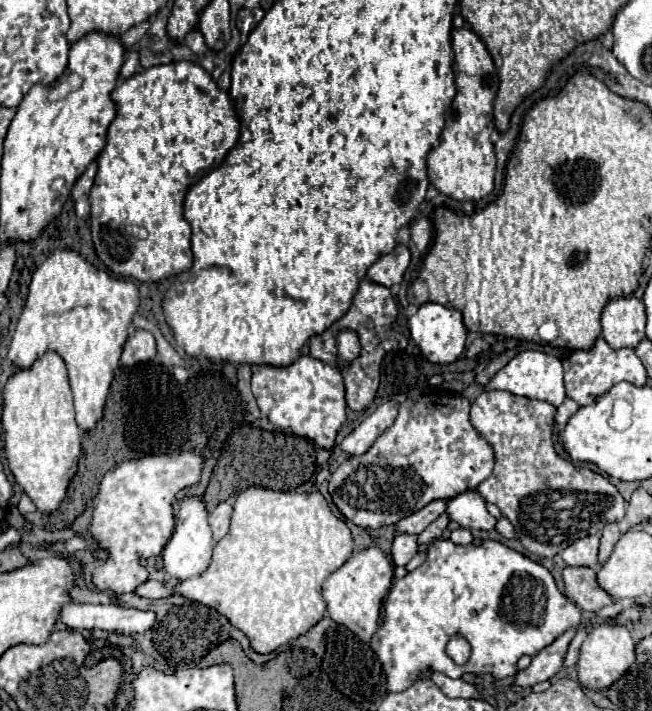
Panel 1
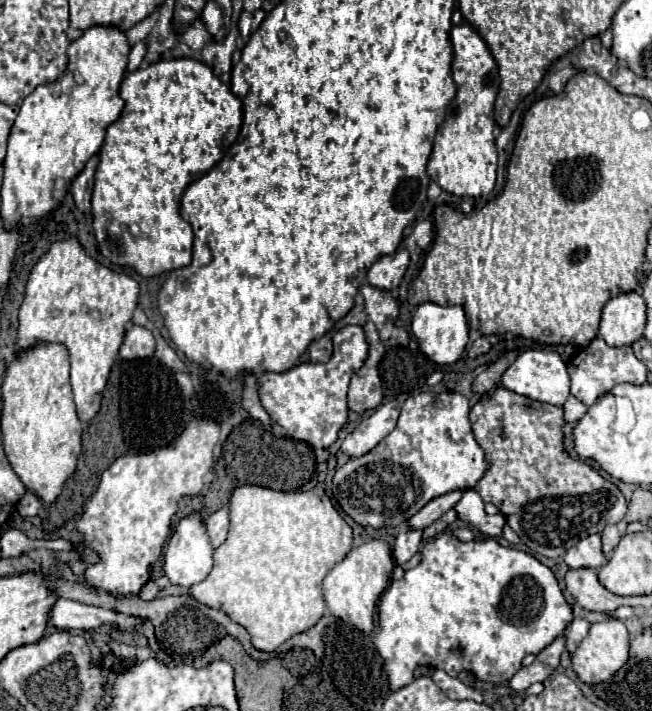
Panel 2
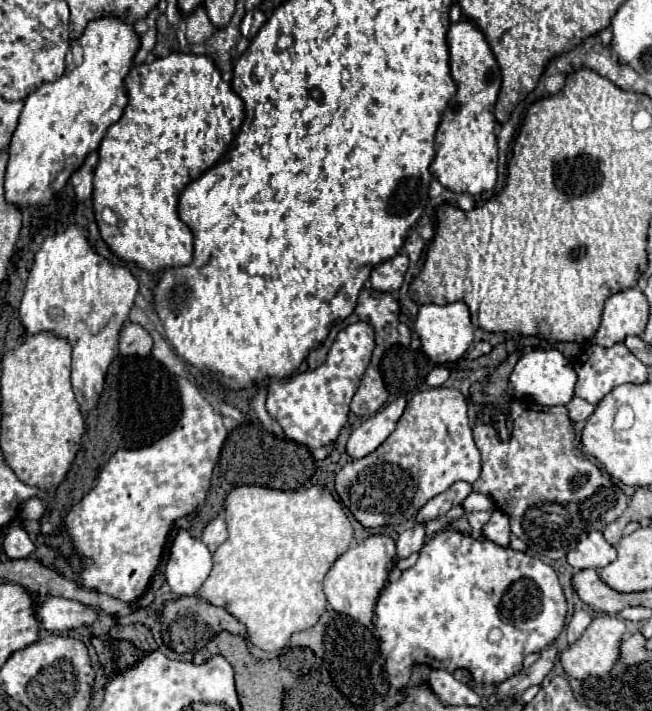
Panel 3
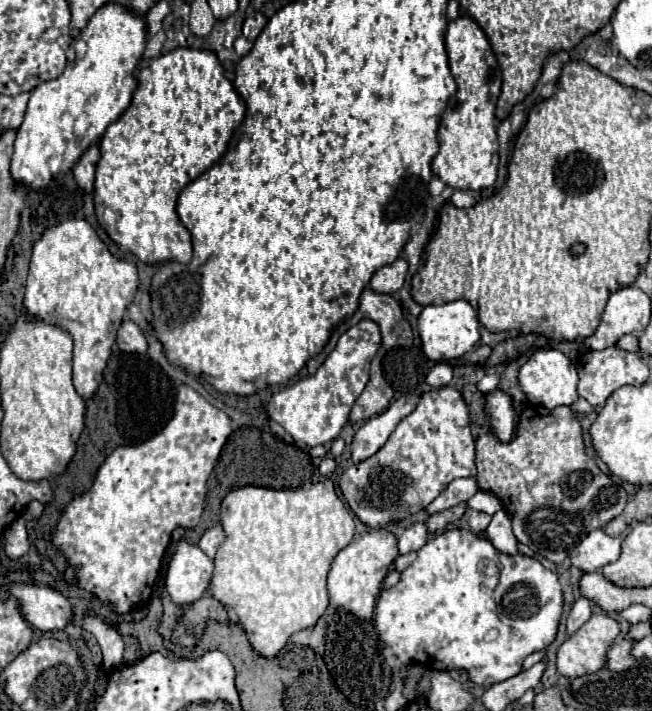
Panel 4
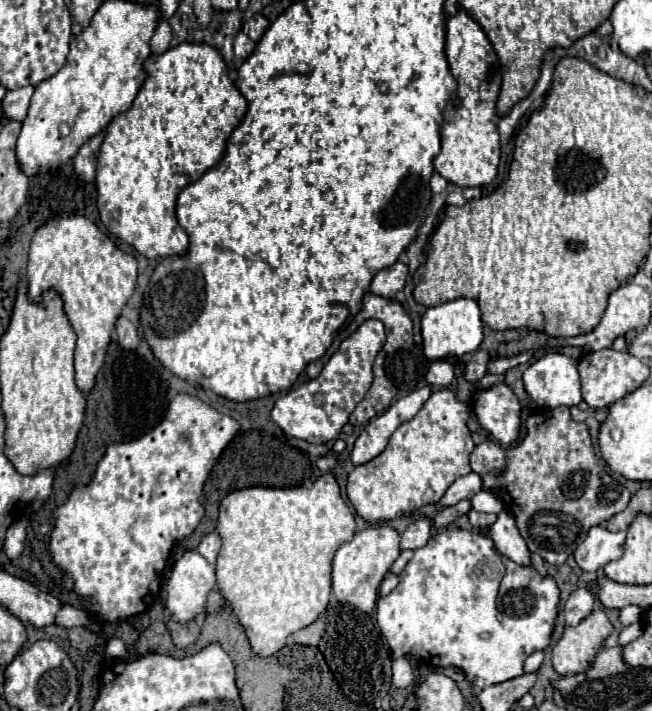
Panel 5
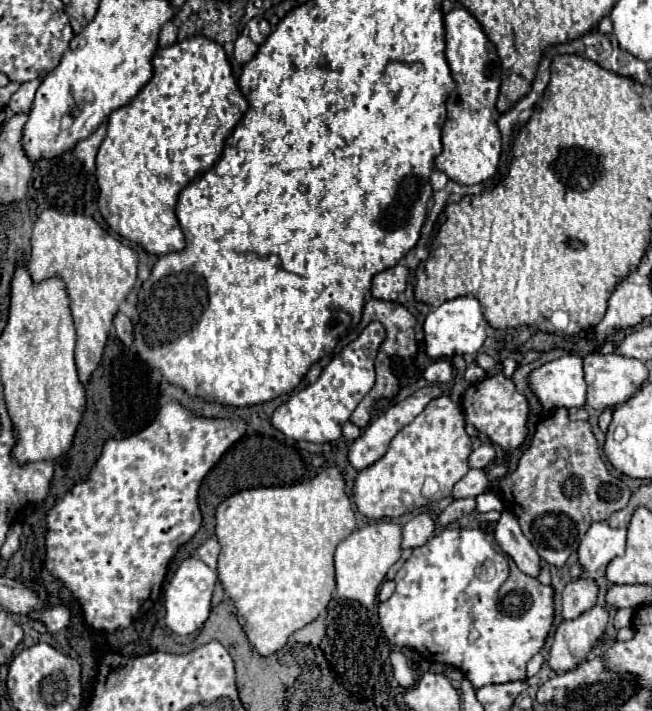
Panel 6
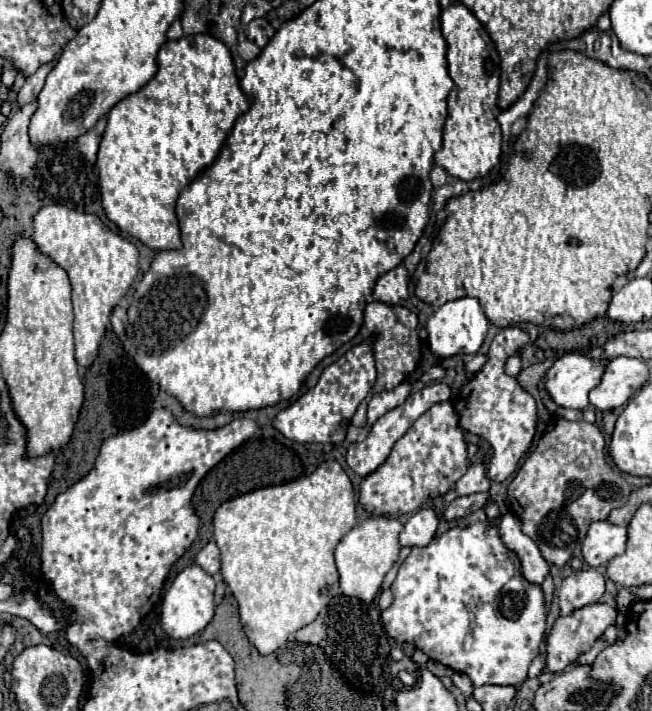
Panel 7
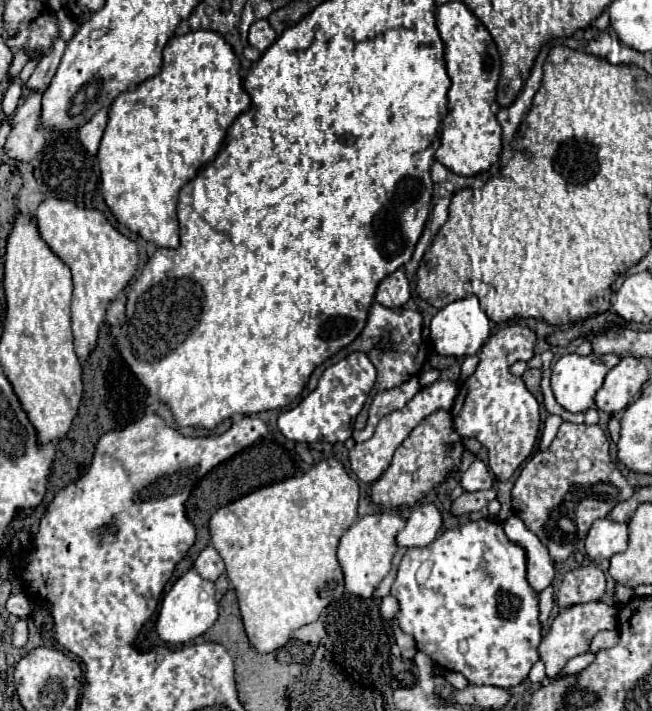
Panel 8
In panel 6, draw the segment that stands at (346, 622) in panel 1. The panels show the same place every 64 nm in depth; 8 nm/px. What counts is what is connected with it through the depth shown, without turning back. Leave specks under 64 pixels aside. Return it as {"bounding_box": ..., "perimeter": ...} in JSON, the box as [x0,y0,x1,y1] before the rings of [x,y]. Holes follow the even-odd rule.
{"bounding_box":[334,520,400,608],"perimeter":[[[388,520],[370,522],[368,526],[354,530],[346,540],[342,540],[334,554],[336,564],[336,594],[346,600],[360,602],[366,608],[372,608],[378,598],[378,588],[386,578],[388,568],[400,558],[400,526]]]}

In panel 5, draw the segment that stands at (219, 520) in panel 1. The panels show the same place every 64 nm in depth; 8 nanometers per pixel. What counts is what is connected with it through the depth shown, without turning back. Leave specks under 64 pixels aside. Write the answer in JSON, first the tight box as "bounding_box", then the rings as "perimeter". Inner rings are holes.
{"bounding_box":[198,532,220,564],"perimeter":[[[210,532],[208,536],[204,536],[202,542],[198,544],[198,552],[200,552],[210,564],[214,564],[214,562],[216,562],[216,556],[218,556],[218,552],[220,552],[220,536],[218,536],[218,532]]]}

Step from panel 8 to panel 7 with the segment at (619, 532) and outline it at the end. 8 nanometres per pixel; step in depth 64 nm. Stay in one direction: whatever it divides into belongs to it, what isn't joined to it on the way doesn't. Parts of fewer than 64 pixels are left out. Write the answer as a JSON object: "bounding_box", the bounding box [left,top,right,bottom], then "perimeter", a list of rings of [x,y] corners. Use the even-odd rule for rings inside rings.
{"bounding_box":[582,520,626,568],"perimeter":[[[608,520],[592,522],[582,542],[582,558],[590,568],[608,564],[614,556],[624,554],[624,550],[626,550],[626,528],[616,526]]]}

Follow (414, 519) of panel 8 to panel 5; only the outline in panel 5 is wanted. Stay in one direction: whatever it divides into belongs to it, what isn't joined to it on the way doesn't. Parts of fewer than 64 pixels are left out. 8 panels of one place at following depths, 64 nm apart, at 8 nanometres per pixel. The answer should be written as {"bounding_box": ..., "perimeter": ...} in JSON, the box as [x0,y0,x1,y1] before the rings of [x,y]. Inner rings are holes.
{"bounding_box":[400,518,432,550],"perimeter":[[[426,518],[414,520],[414,522],[402,532],[400,548],[402,548],[402,550],[422,548],[422,546],[428,542],[428,538],[430,538],[430,530],[432,530],[430,520],[426,520]]]}

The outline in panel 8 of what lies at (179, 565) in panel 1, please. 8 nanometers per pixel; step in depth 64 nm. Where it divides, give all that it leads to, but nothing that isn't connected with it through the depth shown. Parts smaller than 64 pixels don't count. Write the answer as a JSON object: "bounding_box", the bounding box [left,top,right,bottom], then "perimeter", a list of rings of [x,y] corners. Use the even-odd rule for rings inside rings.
{"bounding_box":[156,568,218,644],"perimeter":[[[190,568],[184,576],[176,580],[170,592],[166,592],[160,606],[156,630],[164,642],[188,644],[194,638],[202,636],[216,622],[216,618],[218,618],[218,604],[214,600],[214,582],[204,580],[194,568]]]}

